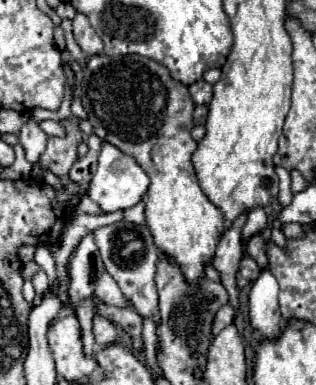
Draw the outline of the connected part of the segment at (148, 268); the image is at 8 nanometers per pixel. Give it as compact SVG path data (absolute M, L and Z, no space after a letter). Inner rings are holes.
M120 220L120 222L108 224L108 226L96 228L94 240L100 250L106 272L116 280L122 294L132 300L132 304L140 316L148 316L156 322L158 320L158 308L156 308L158 294L156 294L156 286L154 286L154 274L156 274L158 248L154 244L150 230L144 224L130 224L130 222Z

